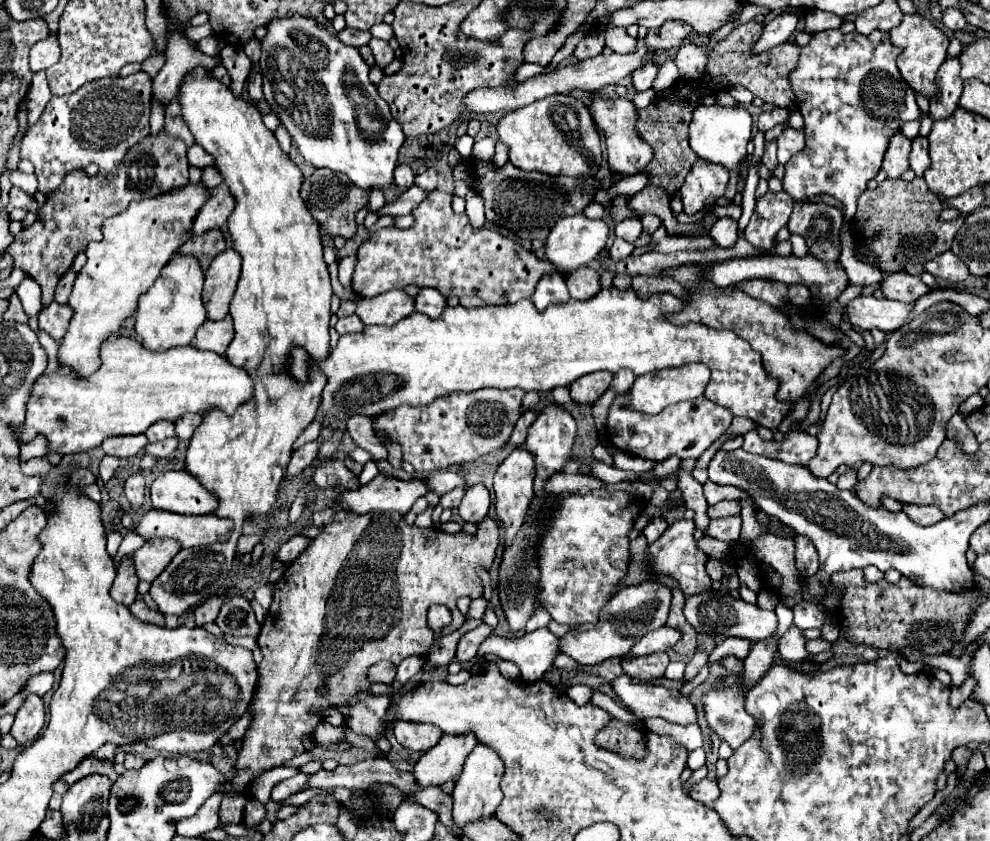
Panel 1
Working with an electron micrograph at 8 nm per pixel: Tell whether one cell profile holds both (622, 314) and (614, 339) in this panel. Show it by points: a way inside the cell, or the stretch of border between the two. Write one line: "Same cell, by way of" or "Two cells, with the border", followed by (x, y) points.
Same cell, by way of (617, 327)

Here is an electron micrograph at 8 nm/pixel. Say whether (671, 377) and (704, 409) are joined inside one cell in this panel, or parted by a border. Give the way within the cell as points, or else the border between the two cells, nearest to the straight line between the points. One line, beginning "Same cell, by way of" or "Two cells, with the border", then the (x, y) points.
Two cells, with the border (628, 395), (632, 410), (651, 415), (663, 412), (672, 404), (695, 400), (704, 395)

